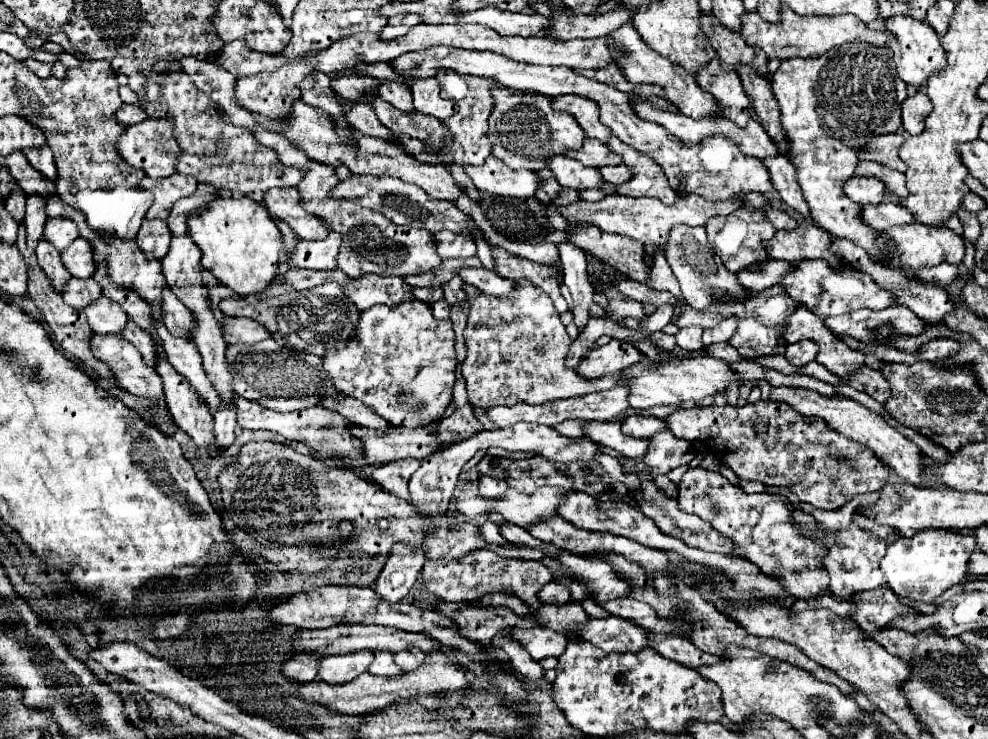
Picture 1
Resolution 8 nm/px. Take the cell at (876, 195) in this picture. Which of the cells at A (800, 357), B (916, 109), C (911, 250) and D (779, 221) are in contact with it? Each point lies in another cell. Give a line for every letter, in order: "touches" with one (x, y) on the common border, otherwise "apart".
A: apart
B: apart
C: apart
D: apart

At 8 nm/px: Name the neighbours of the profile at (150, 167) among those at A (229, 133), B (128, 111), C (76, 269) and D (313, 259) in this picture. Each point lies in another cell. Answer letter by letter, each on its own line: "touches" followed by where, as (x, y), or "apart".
A: touches (173, 133)
B: touches (137, 122)
C: apart
D: apart

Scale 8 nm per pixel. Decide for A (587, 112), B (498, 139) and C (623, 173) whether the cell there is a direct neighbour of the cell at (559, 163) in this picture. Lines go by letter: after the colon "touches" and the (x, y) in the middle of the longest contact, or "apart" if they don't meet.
A: apart
B: touches (554, 157)
C: touches (601, 174)

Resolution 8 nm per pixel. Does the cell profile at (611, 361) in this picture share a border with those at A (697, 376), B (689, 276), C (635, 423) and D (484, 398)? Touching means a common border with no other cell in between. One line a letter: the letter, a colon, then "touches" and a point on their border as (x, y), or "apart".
A: touches (634, 363)
B: apart
C: apart
D: touches (597, 377)

